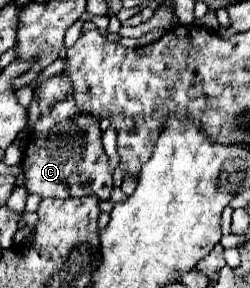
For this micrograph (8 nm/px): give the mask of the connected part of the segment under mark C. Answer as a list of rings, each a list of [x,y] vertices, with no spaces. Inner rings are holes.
[[[63,73],[45,79],[35,89],[35,99],[39,101],[41,117],[31,131],[29,145],[21,159],[27,193],[59,199],[83,195],[97,195],[101,201],[109,199],[113,179],[107,169],[107,153],[101,145],[99,123],[77,111],[69,79],[63,77]]]

